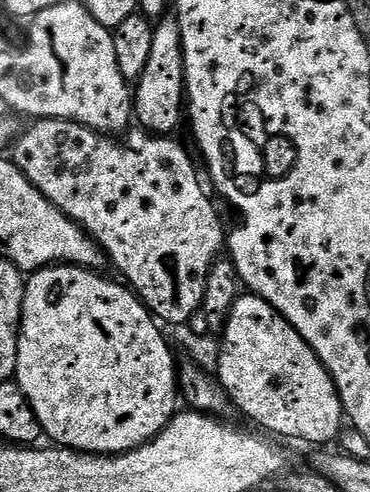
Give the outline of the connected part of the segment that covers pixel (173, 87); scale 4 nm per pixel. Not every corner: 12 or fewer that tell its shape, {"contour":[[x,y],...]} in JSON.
{"contour":[[176,17],[153,29],[134,91],[136,121],[170,135],[185,112]]}

